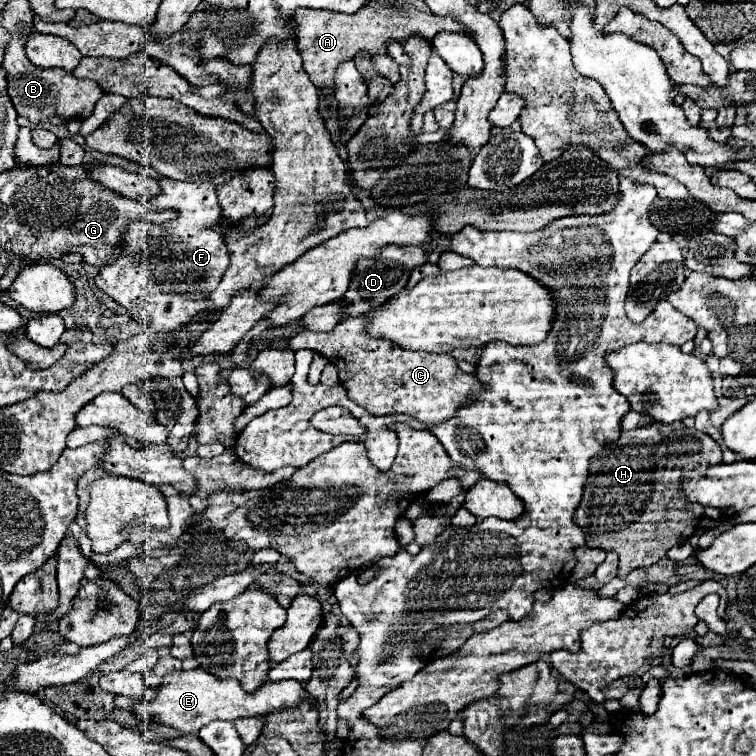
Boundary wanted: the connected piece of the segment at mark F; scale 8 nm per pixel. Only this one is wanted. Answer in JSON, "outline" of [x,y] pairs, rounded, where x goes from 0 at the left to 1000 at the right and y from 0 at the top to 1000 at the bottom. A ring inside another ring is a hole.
{"outline":[[[213,237],[210,245],[213,258],[197,263],[194,271],[221,274],[224,269],[237,269],[237,290],[218,298],[202,298],[189,290],[173,295],[163,311],[163,337],[131,358],[126,377],[168,409],[179,425],[192,427],[192,433],[200,433],[205,440],[221,440],[253,427],[255,417],[269,409],[269,390],[290,377],[303,351],[303,332],[295,321],[295,311],[276,303],[276,298],[292,290],[282,242]],[[202,409],[210,409],[210,430],[205,430],[208,417],[197,417],[197,411],[205,414]],[[245,409],[247,417],[239,417],[237,411]]]}

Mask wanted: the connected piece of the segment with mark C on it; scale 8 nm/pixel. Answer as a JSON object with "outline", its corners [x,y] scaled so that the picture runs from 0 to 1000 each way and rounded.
{"outline":[[[480,417],[448,425],[438,440],[398,438],[382,451],[382,462],[411,462],[433,472],[448,488],[448,501],[459,512],[464,528],[499,552],[536,546],[565,562],[583,560],[602,549],[618,525],[639,515],[634,501],[607,491],[602,475],[591,467],[533,464],[509,448],[480,443]]]}

